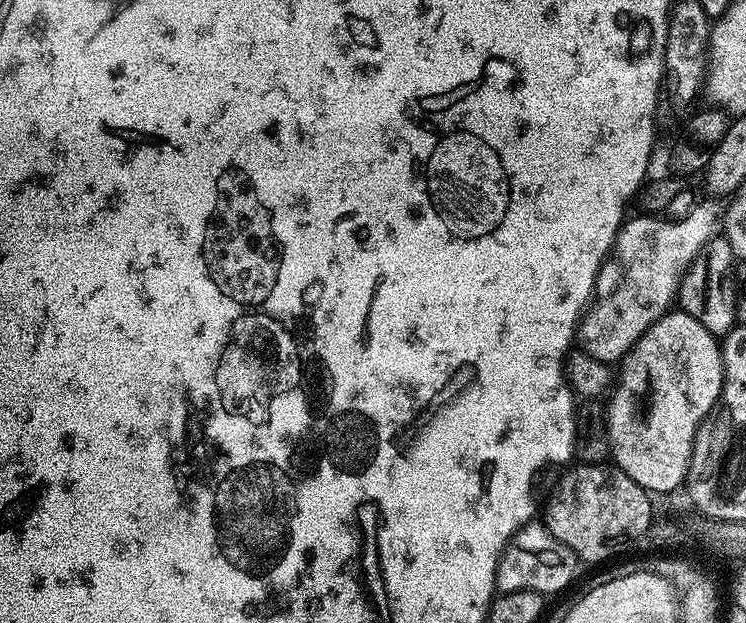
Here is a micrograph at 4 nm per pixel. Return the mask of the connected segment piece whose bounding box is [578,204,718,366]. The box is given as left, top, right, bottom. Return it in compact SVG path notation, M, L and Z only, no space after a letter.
M712 204L697 207L683 220L639 215L621 224L612 251L596 275L594 295L578 323L579 351L609 366L623 360L649 326L673 307L685 268L705 249L713 239L712 231L718 228L718 208L716 212Z

